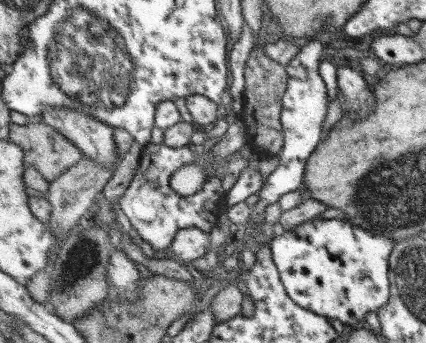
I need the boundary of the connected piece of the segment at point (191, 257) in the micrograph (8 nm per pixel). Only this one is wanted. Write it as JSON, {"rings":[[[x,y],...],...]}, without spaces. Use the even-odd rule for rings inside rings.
{"rings":[[[195,227],[179,231],[171,246],[171,251],[186,265],[198,262],[210,249],[210,234]]]}

